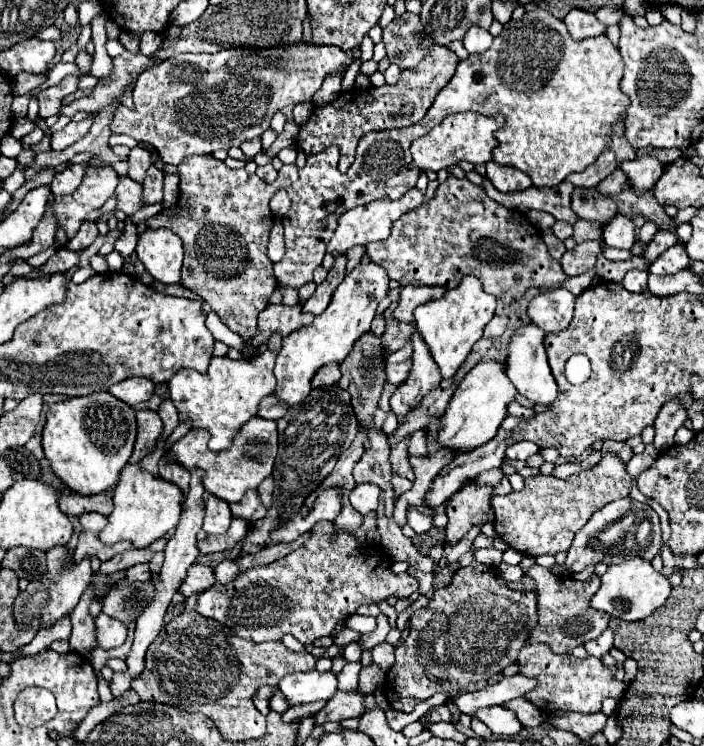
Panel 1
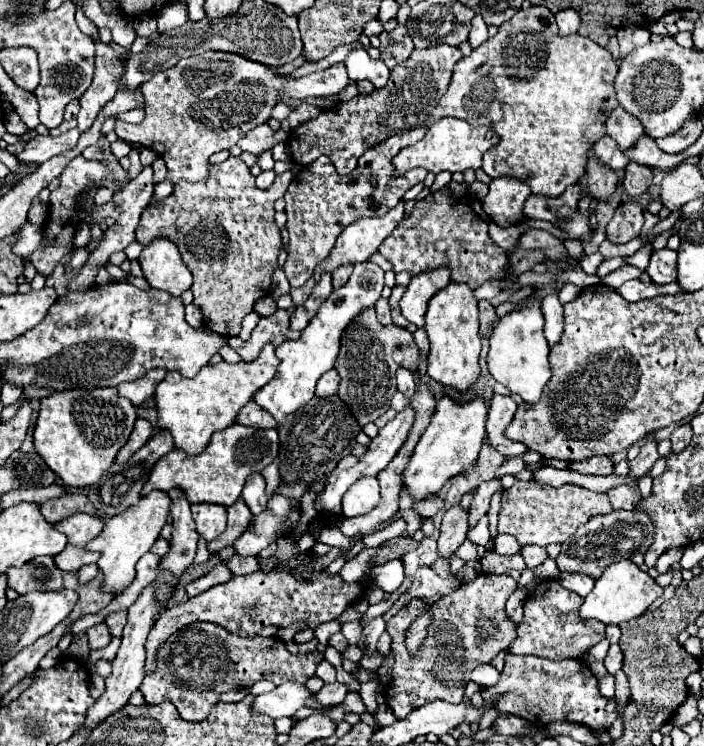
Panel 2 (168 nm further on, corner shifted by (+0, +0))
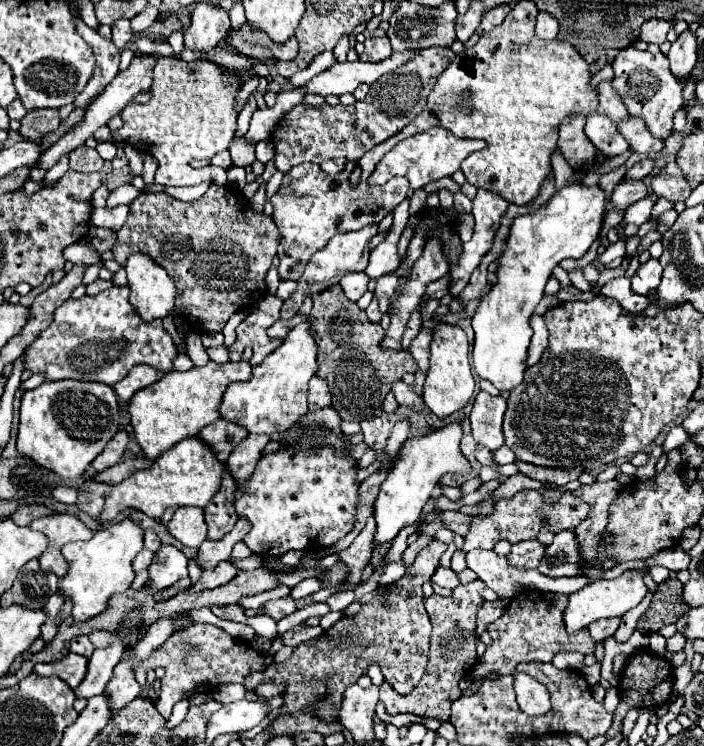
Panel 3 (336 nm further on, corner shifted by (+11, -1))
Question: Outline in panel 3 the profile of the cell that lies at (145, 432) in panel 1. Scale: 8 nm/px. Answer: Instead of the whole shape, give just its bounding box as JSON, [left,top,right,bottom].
[92,430,128,472]

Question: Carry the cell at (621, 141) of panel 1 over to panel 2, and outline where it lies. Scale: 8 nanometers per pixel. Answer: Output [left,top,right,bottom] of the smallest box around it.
[607,107,643,151]

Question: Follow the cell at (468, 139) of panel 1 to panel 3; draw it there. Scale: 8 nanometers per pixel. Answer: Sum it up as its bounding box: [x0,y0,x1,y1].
[370,128,486,190]

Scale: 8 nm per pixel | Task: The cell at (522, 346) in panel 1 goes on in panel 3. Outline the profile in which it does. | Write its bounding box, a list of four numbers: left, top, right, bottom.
[474,184,606,390]

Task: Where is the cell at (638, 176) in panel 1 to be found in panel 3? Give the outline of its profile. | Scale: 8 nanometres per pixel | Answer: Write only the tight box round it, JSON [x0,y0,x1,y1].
[618,118,662,154]

